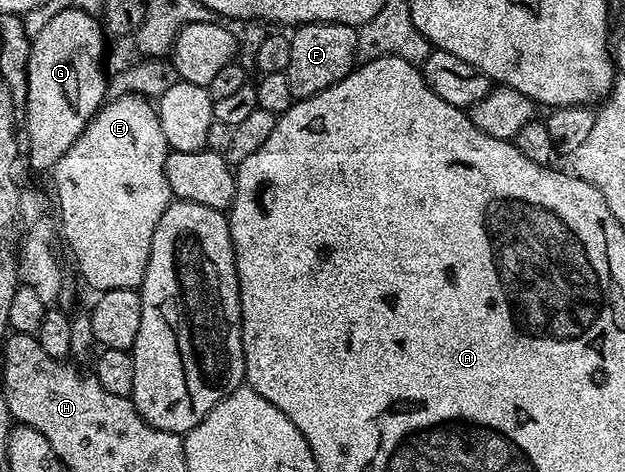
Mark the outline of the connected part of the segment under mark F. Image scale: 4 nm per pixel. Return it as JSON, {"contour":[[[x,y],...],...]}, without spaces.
{"contour":[[[315,22],[296,25],[289,36],[291,62],[287,73],[294,98],[306,100],[309,96],[327,90],[327,86],[335,86],[335,82],[339,82],[348,72],[352,72],[358,63],[358,35],[358,29],[351,24]]]}

